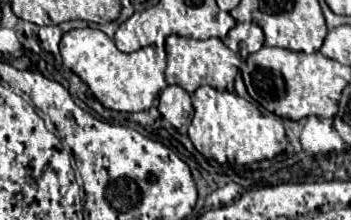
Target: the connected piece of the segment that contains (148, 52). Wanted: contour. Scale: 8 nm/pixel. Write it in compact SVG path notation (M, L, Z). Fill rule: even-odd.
M81 28L69 30L61 38L61 56L67 68L71 68L93 92L93 96L111 110L119 112L139 112L149 110L159 104L159 92L167 86L165 82L165 52L163 48L151 44L137 52L119 52L115 42L101 30Z

